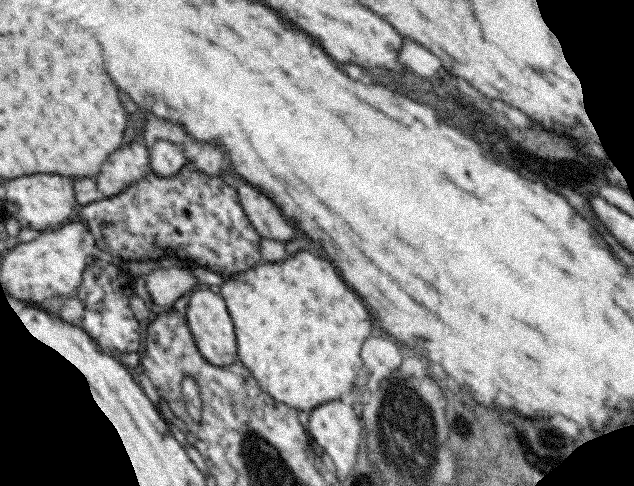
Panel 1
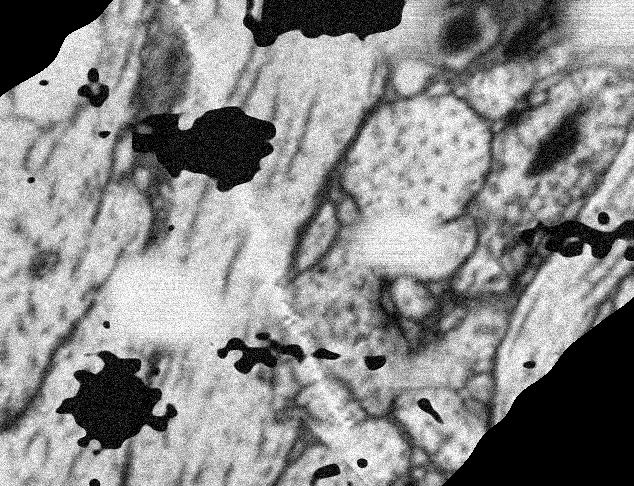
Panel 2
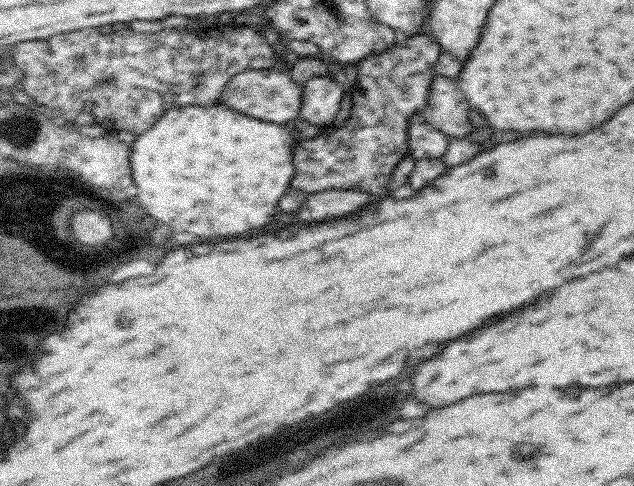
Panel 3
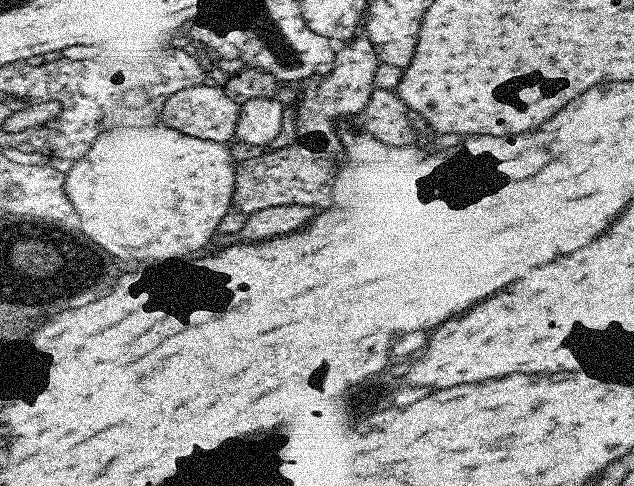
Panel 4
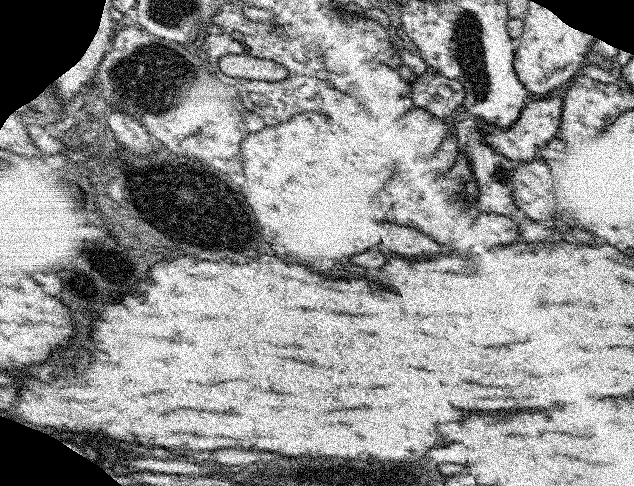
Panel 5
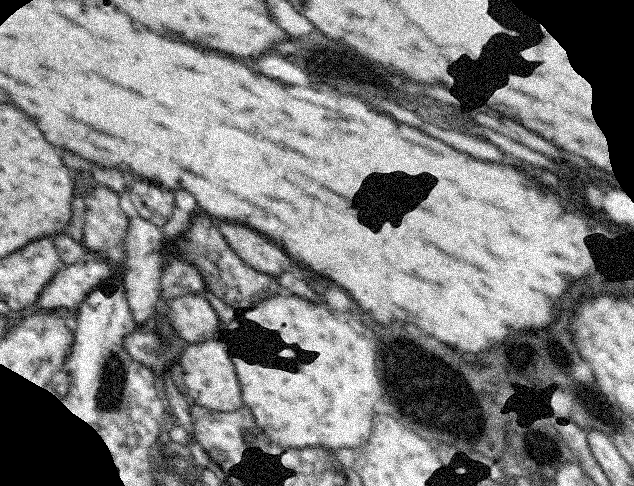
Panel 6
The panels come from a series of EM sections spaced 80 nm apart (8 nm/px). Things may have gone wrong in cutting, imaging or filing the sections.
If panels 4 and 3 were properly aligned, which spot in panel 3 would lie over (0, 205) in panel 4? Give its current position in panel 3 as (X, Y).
(57, 173)

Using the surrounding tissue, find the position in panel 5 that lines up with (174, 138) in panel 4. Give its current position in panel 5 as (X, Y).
(353, 117)

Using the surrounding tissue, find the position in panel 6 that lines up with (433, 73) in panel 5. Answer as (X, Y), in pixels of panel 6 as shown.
(154, 371)

